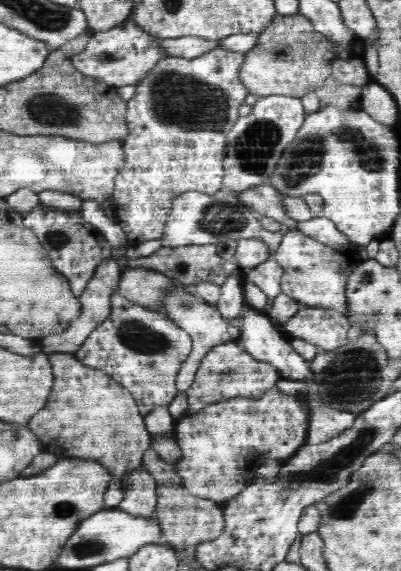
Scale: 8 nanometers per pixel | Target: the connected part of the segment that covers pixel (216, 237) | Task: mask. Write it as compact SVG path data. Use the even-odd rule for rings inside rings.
M221 187L213 195L198 191L186 191L179 194L173 201L169 210L164 233L160 237L162 244L168 249L181 246L205 246L216 244L227 239L259 238L270 246L270 257L276 257L276 251L281 243L282 236L279 232L266 231L257 220L249 207L239 204L236 191Z

